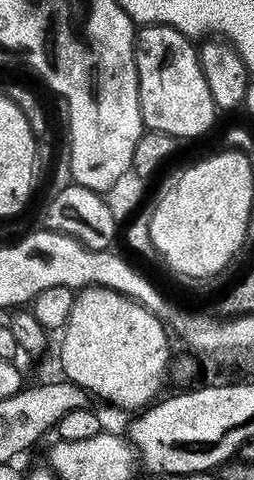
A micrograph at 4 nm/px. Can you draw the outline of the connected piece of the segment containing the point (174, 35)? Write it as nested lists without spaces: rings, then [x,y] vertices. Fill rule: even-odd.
[[[148,24],[137,29],[134,37],[134,57],[138,67],[138,97],[142,111],[142,123],[151,132],[163,132],[175,138],[190,140],[202,136],[214,124],[216,109],[212,94],[208,94],[208,82],[204,82],[204,70],[200,70],[198,48],[191,37],[180,30],[163,24]]]

